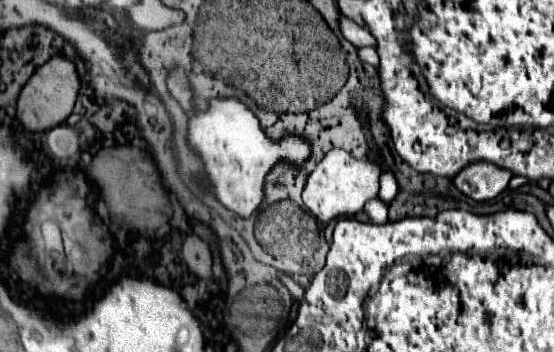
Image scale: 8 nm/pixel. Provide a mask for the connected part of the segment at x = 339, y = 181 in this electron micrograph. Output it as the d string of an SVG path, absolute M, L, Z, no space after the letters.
M330 150L316 166L314 172L310 172L302 200L306 208L324 224L328 224L336 216L354 216L360 212L366 204L366 200L378 196L378 176L382 172L380 164L372 164L366 160L356 160L348 152Z

